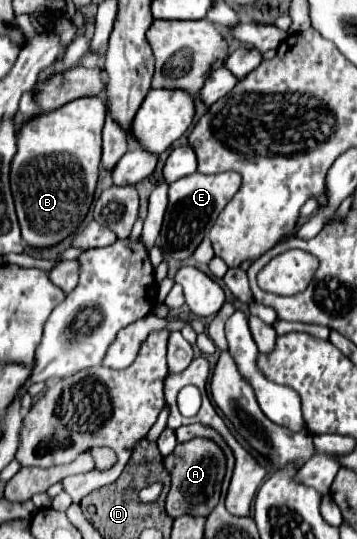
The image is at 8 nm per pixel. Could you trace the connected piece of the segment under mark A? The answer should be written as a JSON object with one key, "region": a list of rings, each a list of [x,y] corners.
{"region":[[[193,439],[187,443],[177,443],[175,451],[163,461],[171,475],[171,489],[165,499],[165,509],[169,517],[181,515],[201,515],[207,517],[219,503],[221,481],[225,475],[225,455],[209,439]]]}

